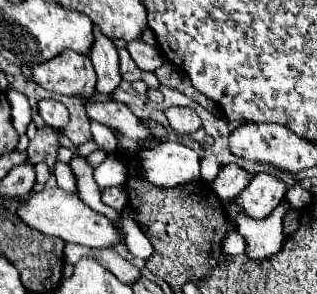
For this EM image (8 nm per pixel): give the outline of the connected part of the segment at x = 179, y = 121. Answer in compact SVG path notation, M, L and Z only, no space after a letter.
M171 107L171 109L165 109L165 117L167 117L171 129L175 129L181 135L195 133L201 127L201 119L197 117L197 113L191 107Z

